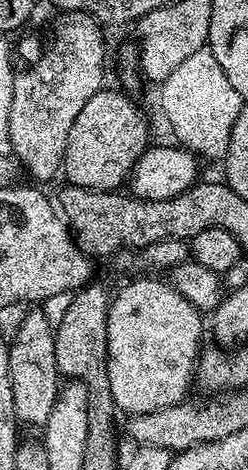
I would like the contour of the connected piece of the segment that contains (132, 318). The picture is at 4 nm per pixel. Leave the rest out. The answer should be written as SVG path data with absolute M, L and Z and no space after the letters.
M142 275L137 279L127 280L128 283L119 291L118 294L109 298L109 309L107 311L107 373L108 380L111 384L112 399L115 400L117 408L126 415L133 415L135 413L151 413L152 411L160 411L164 407L172 407L173 405L180 405L187 400L186 393L192 389L192 382L196 377L196 366L198 363L198 355L203 348L202 342L202 321L204 321L203 314L198 312L198 309L192 303L188 303L188 299L184 299L184 295L180 295L180 291L176 291L174 286L167 283L165 280L157 281L157 276Z

